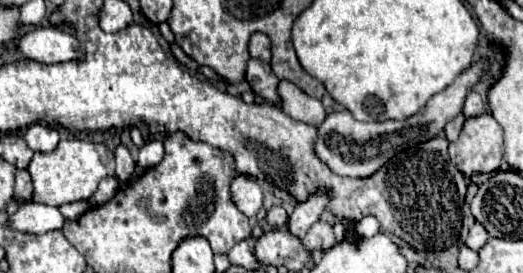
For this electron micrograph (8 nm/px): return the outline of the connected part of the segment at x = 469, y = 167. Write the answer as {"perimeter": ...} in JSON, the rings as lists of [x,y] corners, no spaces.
{"perimeter":[[[490,114],[468,118],[460,138],[450,144],[450,160],[464,176],[498,170],[502,156],[502,128]]]}

